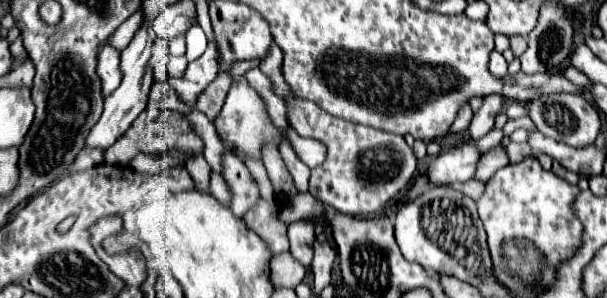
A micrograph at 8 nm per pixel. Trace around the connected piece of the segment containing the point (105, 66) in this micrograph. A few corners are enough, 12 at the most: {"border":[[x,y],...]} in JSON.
{"border":[[104,46],[96,76],[104,98],[120,84],[120,54]]}

